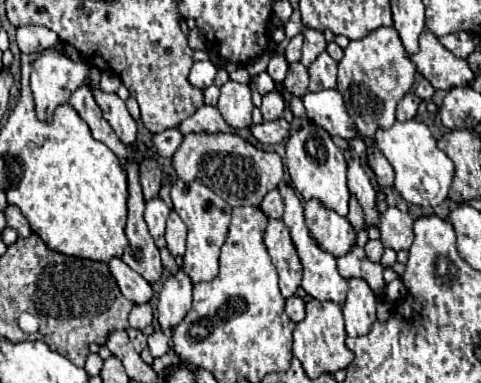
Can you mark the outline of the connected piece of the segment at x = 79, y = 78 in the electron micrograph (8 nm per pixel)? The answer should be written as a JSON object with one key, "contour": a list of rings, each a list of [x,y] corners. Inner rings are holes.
{"contour":[[[49,48],[49,50],[43,50],[41,52],[43,56],[35,60],[33,64],[33,72],[31,72],[31,82],[29,82],[29,88],[33,92],[33,100],[35,100],[35,114],[39,120],[43,122],[51,122],[53,118],[53,112],[57,106],[65,104],[69,100],[69,96],[85,82],[87,78],[87,64],[85,62],[73,62],[65,56],[61,56],[55,48]]]}

